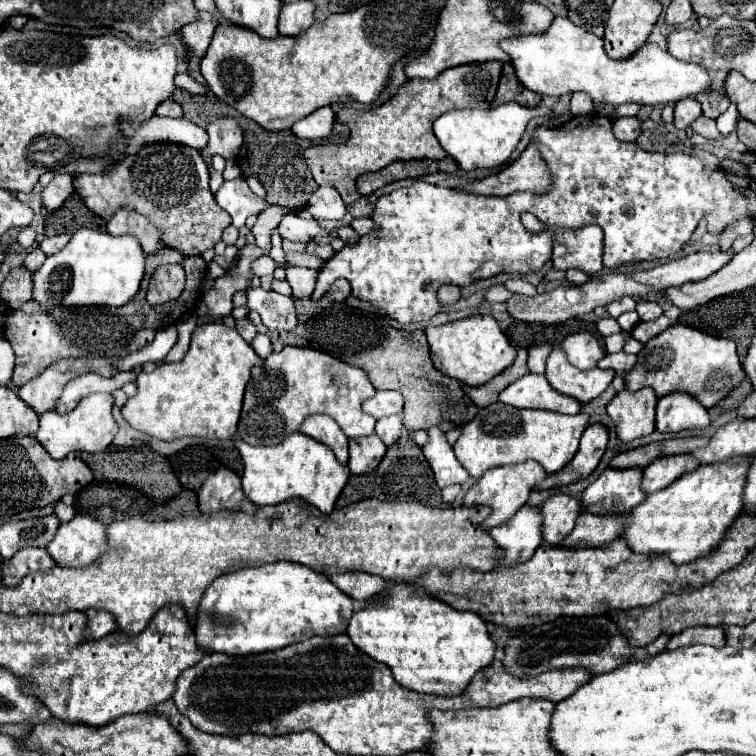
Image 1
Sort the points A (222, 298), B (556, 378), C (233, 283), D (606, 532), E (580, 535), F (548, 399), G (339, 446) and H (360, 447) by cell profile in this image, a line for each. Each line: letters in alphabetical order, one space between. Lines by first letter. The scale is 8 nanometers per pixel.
A C
B
D E
F
G
H

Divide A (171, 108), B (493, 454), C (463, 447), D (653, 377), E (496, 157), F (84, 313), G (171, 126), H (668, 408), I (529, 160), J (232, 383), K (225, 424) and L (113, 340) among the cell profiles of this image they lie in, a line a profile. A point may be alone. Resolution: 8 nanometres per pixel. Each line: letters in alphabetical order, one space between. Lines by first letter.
A
B C
D
E
F L
G
H
I
J K

